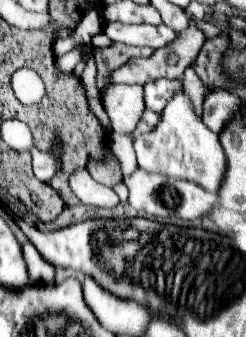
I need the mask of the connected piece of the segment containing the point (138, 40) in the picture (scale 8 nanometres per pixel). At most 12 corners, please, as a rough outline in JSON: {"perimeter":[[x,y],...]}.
{"perimeter":[[105,22],[103,32],[113,42],[149,46],[171,44],[177,32],[159,26],[129,26]]}

